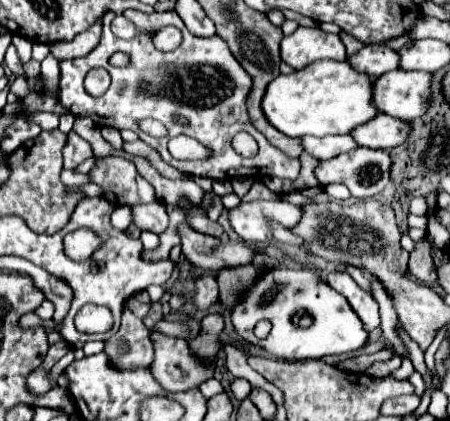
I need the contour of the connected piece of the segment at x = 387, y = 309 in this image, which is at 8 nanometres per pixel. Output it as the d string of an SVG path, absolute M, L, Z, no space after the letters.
M370 277L370 281L372 281L372 293L374 293L374 297L376 297L378 305L380 305L380 319L382 319L384 337L390 341L390 345L394 347L394 351L396 351L398 355L408 357L408 351L404 349L402 341L400 341L398 335L394 333L394 325L396 325L396 321L398 321L398 319L396 319L396 313L394 313L394 305L392 305L388 293L384 291L384 287L380 285L380 281L376 281L374 277Z

